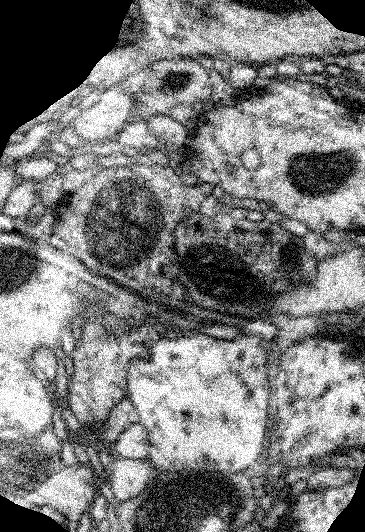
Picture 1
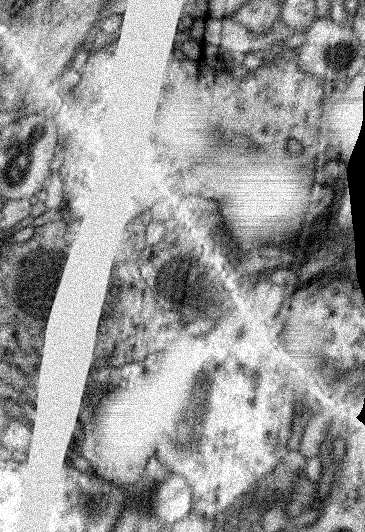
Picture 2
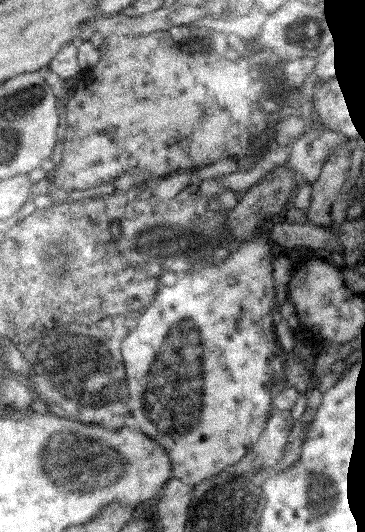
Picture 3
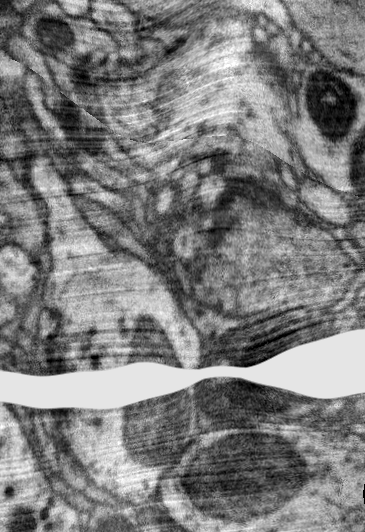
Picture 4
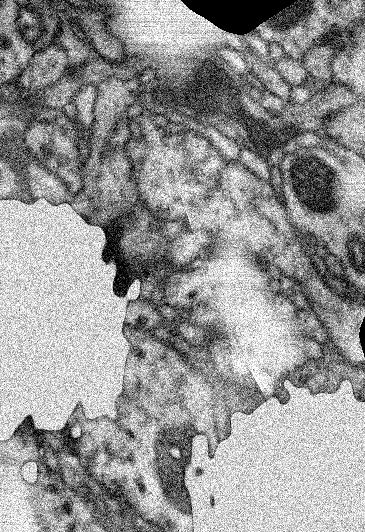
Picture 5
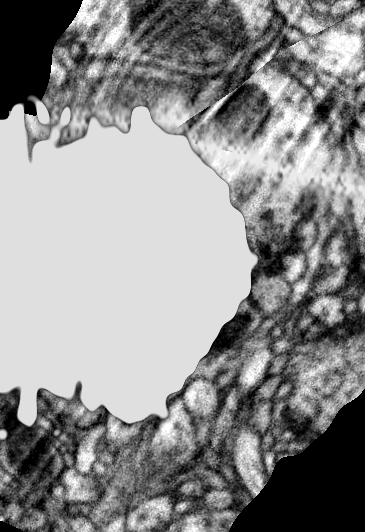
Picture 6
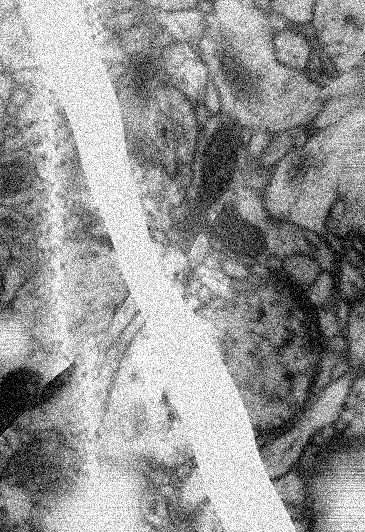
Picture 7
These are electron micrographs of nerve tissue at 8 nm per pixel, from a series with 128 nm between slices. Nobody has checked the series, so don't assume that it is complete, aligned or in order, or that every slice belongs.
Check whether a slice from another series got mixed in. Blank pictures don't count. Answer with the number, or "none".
none

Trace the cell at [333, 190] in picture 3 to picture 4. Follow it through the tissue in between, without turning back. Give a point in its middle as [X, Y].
[28, 232]

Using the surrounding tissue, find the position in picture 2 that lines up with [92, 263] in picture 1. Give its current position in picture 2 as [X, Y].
[33, 327]

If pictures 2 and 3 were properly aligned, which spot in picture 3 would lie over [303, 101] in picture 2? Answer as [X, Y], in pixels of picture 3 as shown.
[285, 71]

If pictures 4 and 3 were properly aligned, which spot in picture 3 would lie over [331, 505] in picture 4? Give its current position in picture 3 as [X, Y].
[5, 496]

